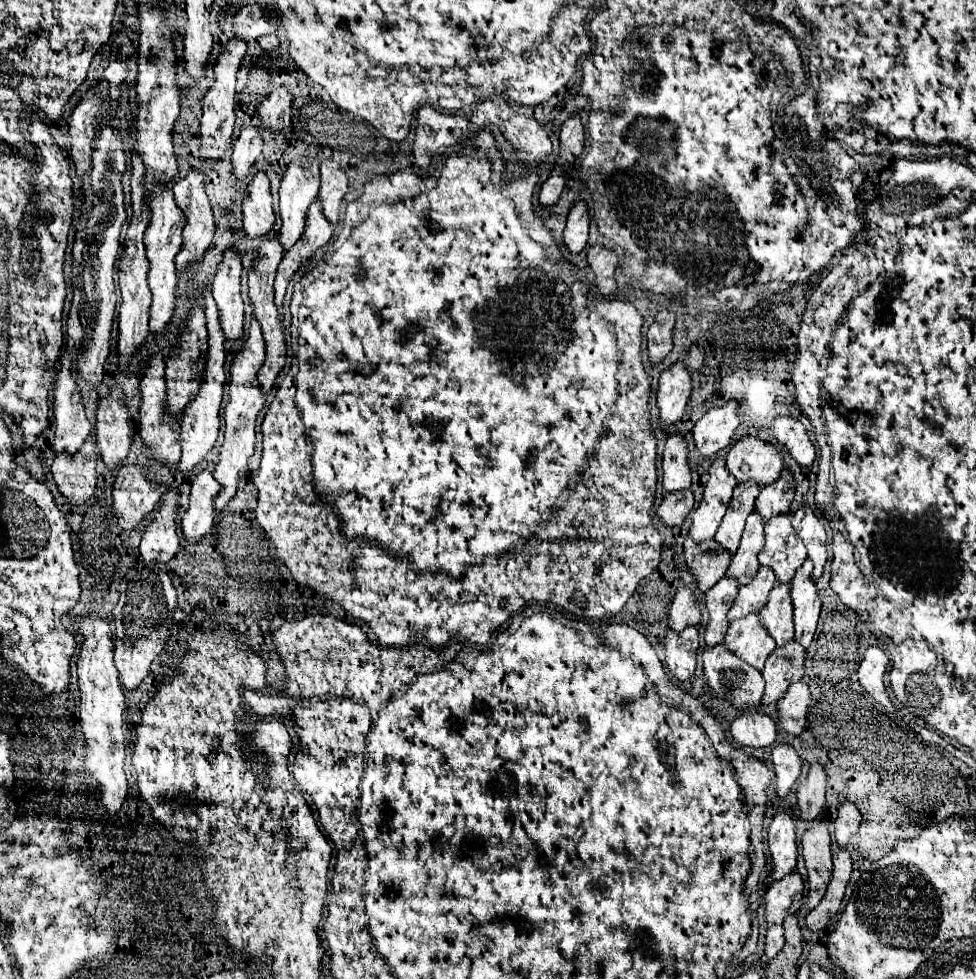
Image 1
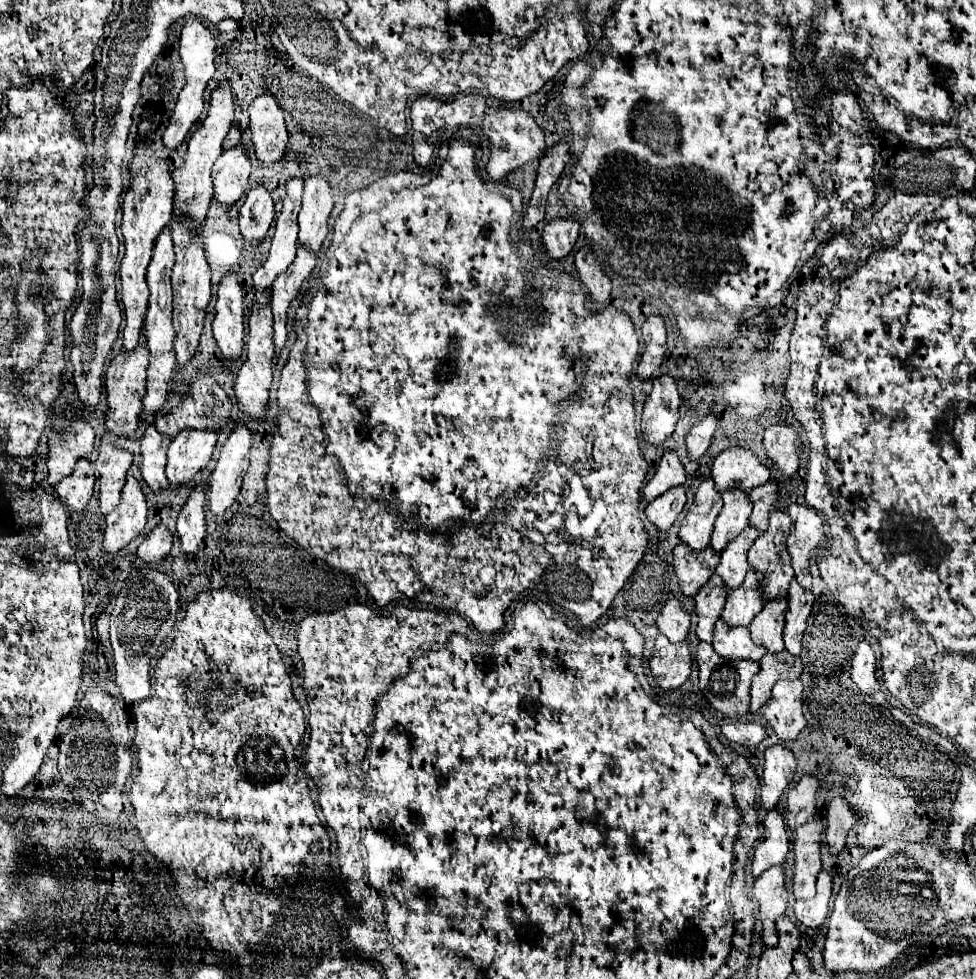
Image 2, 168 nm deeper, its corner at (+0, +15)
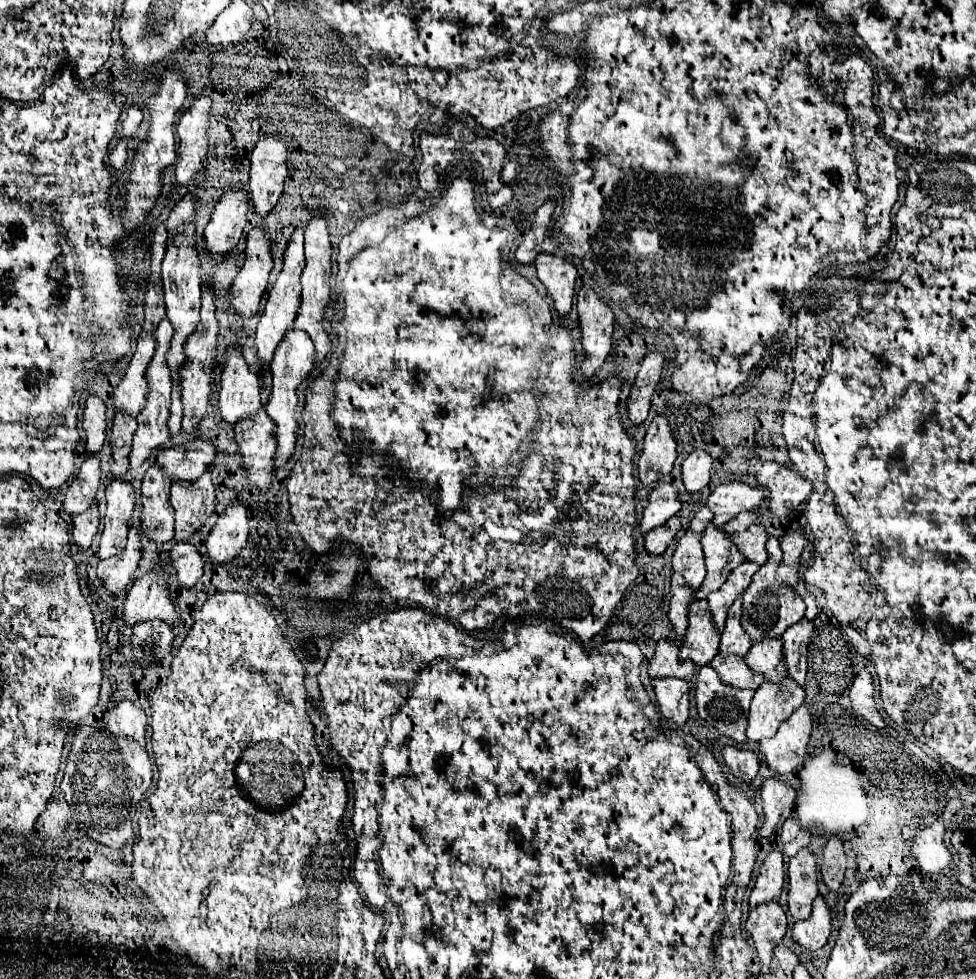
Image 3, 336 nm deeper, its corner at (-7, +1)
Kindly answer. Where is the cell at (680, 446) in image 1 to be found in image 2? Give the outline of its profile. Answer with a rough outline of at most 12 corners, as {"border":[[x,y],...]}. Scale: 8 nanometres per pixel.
{"border":[[674,450],[666,452],[642,490],[646,502],[686,482]]}

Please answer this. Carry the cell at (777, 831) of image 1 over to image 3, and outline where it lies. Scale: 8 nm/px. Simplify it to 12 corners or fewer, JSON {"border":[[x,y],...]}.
{"border":[[773,850],[755,880],[749,904],[777,898],[785,884],[785,862]]}

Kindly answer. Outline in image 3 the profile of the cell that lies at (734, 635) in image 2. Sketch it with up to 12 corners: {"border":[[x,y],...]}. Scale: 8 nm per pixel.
{"border":[[717,654],[711,666],[735,688],[757,690],[765,680],[745,666],[743,658]]}

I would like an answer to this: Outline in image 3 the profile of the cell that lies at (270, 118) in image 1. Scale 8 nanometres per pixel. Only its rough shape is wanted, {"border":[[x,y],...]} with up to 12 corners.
{"border":[[263,134],[251,152],[249,198],[265,216],[283,192],[289,148]]}

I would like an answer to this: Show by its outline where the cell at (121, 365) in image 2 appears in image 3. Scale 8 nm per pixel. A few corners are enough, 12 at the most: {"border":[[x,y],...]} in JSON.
{"border":[[117,410],[109,434],[115,460],[111,474],[129,468],[129,450],[137,420]]}

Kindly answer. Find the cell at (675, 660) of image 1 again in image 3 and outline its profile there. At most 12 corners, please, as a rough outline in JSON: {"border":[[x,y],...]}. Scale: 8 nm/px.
{"border":[[653,682],[665,720],[681,726],[689,718],[689,682]]}

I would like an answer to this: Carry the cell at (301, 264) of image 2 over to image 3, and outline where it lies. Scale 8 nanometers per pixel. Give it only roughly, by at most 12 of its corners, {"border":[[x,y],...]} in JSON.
{"border":[[291,326],[271,360],[267,414],[277,422],[275,466],[295,448],[297,386],[313,340]]}

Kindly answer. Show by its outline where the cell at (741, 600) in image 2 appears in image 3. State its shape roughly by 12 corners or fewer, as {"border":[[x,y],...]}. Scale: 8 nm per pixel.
{"border":[[741,598],[729,608],[721,654],[745,656],[749,638],[741,630]]}

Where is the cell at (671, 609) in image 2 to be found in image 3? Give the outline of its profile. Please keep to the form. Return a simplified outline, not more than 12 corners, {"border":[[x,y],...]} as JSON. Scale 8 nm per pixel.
{"border":[[671,638],[657,642],[649,676],[691,680],[693,662],[679,662],[679,644]]}

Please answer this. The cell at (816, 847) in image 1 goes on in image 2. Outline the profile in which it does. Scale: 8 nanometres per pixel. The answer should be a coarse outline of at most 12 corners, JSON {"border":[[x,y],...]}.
{"border":[[808,820],[796,828],[794,896],[816,894],[822,824]]}

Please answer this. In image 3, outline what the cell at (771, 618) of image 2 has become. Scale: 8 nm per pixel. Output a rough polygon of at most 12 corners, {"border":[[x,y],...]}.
{"border":[[781,638],[753,642],[745,654],[751,670],[781,682],[785,656]]}

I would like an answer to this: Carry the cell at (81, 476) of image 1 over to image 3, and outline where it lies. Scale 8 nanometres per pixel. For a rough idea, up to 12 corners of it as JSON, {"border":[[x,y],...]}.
{"border":[[97,506],[71,516],[73,540],[81,548],[91,544],[99,526]]}

